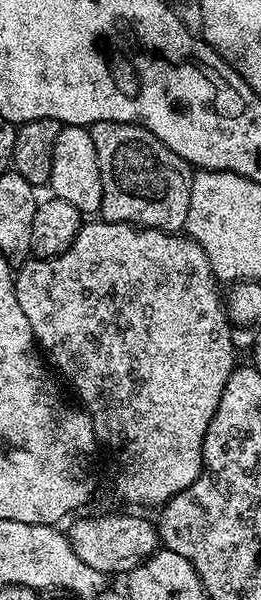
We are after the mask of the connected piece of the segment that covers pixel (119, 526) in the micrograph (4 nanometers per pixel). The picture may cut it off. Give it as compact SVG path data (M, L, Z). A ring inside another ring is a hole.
M111 512L108 516L83 516L69 531L69 539L77 558L81 562L86 562L88 566L93 566L93 570L104 574L120 572L126 574L134 570L142 560L147 560L161 544L156 525L151 524L143 516L130 516L127 512Z

